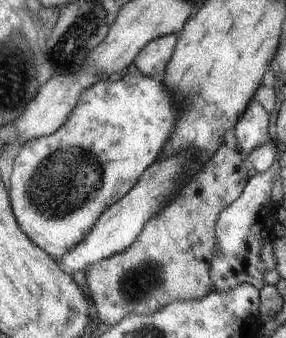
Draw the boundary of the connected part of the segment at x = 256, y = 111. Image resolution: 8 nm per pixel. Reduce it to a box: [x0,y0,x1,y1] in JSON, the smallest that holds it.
[235,98,269,155]

